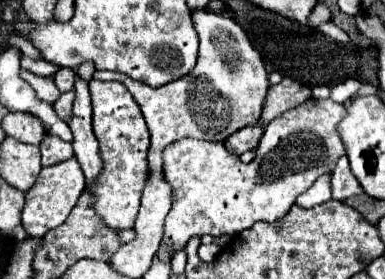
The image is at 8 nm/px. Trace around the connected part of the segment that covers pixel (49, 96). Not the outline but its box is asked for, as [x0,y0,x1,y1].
[19,68,61,104]

